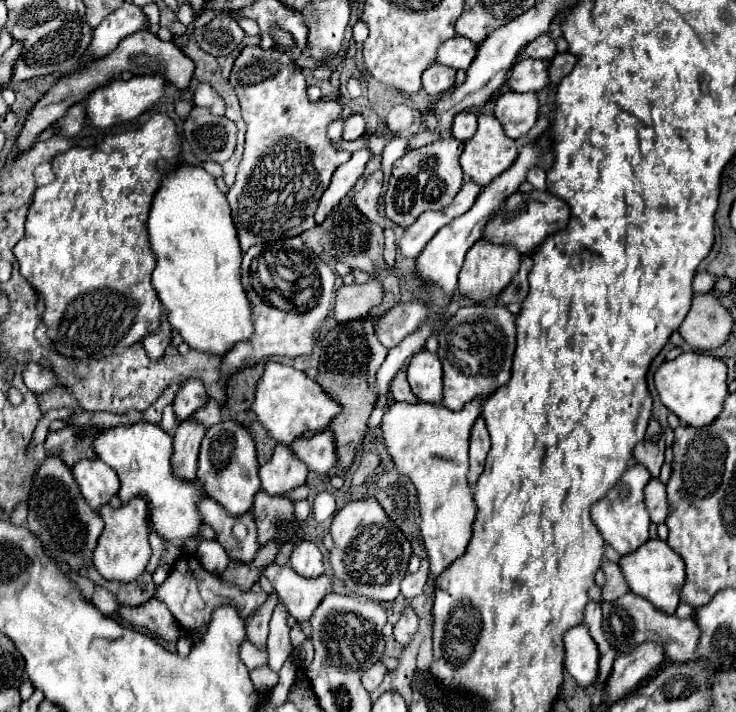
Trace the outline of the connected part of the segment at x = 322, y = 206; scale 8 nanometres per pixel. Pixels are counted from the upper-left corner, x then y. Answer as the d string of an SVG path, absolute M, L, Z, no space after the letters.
M360 149L356 153L352 153L350 161L346 161L344 165L340 165L336 169L336 173L332 175L332 181L330 181L330 187L324 191L324 195L320 197L320 203L318 203L318 209L316 209L316 223L320 225L326 215L340 203L340 199L356 185L356 181L362 177L364 173L364 167L370 159L370 151L366 149Z

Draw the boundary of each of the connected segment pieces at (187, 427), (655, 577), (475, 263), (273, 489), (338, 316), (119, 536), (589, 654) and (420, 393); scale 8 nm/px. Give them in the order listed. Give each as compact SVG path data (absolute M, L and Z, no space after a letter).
M194 419L182 421L174 433L174 455L172 455L172 471L180 481L196 479L196 461L202 437L206 427Z
M650 539L640 549L620 557L618 565L620 565L632 593L652 601L652 605L656 605L656 609L660 609L664 613L676 611L676 607L680 603L680 591L682 591L686 573L684 573L682 557L678 557L678 553L672 551L666 541Z
M480 239L466 253L466 261L460 271L458 291L462 297L468 297L472 303L482 305L488 299L498 297L498 293L502 293L512 283L512 277L518 273L518 269L520 269L520 253L516 253L514 247L494 245L494 243L488 243L486 239Z
M280 443L272 459L260 467L262 491L266 491L268 495L282 495L294 487L304 485L306 475L306 465L290 453L288 445Z
M370 279L366 285L348 285L348 287L342 285L336 291L332 317L336 323L362 319L372 307L380 305L382 297L384 297L382 285L376 279Z
M140 497L122 503L118 509L112 509L110 505L100 507L100 517L104 519L104 531L98 537L98 545L94 549L94 565L100 571L104 579L110 581L134 581L148 565L148 559L152 555L150 543L148 543L148 531L150 523L146 517L146 501Z
M584 623L564 633L564 669L582 687L590 687L596 681L598 649Z
M420 351L408 363L408 383L412 393L426 403L442 401L442 365L436 353Z

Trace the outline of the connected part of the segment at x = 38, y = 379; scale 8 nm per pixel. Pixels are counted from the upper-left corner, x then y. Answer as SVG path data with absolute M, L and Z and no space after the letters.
M28 363L24 367L22 377L24 377L24 383L28 385L28 389L32 389L34 393L46 393L60 385L58 375L48 367L40 367L38 363Z

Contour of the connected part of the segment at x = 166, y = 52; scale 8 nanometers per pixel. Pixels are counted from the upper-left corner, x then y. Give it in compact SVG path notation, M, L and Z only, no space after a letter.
M136 31L136 33L128 35L124 41L120 41L120 45L110 55L88 63L88 67L84 67L82 71L78 71L78 73L74 71L72 75L68 75L68 77L60 79L56 85L52 85L50 91L30 111L24 129L22 129L20 137L16 139L16 149L20 149L20 151L30 149L36 135L42 133L44 129L48 129L56 119L60 119L68 107L84 101L94 89L106 85L112 77L118 77L122 71L130 71L132 75L158 75L158 77L164 77L166 83L184 91L190 87L194 69L196 69L194 61L188 55L184 55L184 51L180 47L176 47L172 41L160 41L150 31Z

